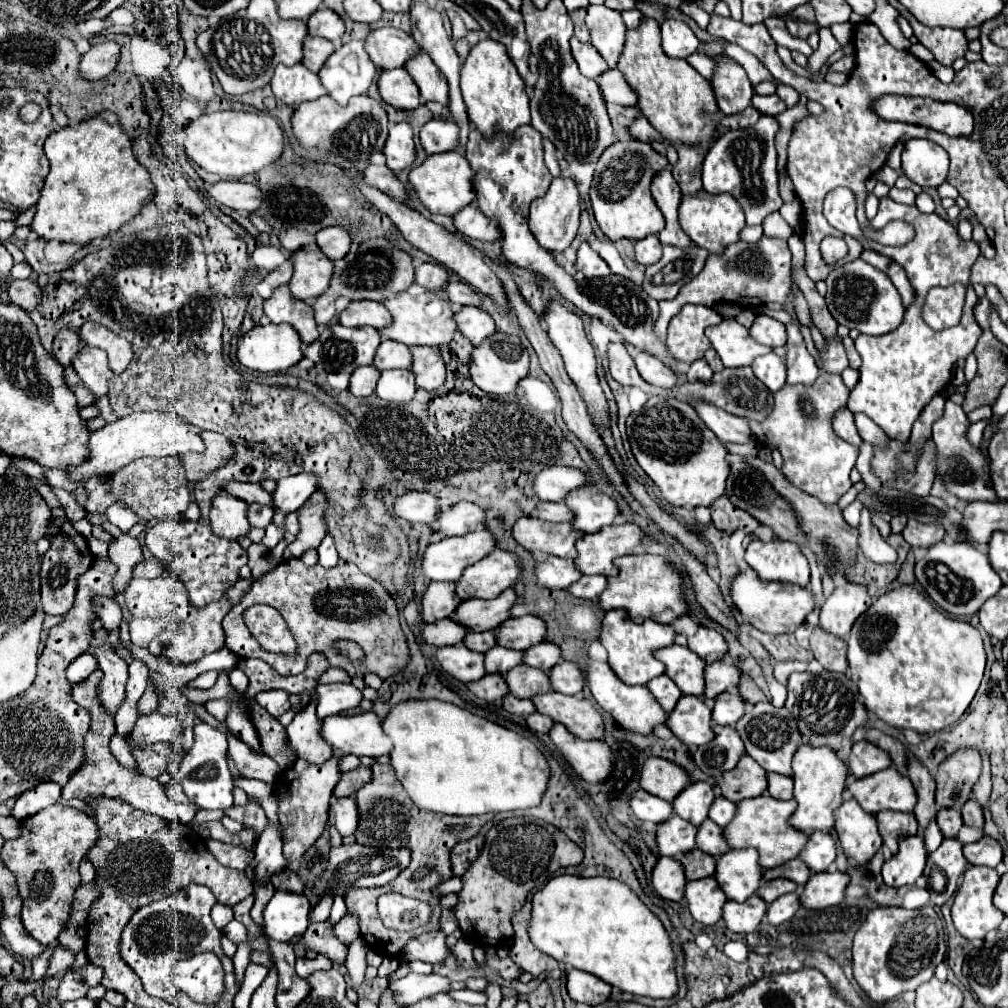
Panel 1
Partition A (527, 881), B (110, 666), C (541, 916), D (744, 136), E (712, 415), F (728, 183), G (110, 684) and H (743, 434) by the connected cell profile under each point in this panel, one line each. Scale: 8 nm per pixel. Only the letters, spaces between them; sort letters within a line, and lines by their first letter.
A
B G
C
D F
E H

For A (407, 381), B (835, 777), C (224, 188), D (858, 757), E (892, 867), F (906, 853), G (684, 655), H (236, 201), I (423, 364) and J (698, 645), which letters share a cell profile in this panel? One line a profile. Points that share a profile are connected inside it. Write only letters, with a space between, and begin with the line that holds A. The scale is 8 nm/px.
A
B
C H
D
E F
G
I
J

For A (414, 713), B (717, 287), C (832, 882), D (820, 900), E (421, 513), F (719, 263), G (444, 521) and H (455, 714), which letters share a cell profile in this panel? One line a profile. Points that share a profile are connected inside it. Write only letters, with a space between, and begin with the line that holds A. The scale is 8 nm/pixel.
A H
B F
C D
E
G

